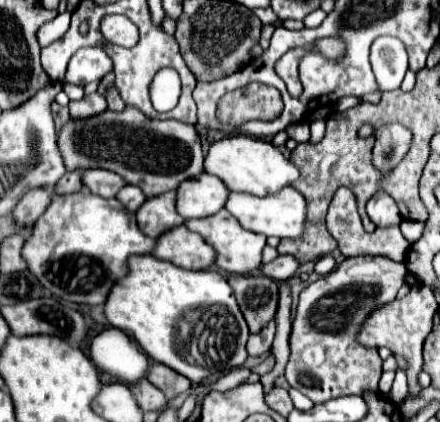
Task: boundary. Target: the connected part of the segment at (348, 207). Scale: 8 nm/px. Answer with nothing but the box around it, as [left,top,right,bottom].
[326,187,410,262]

